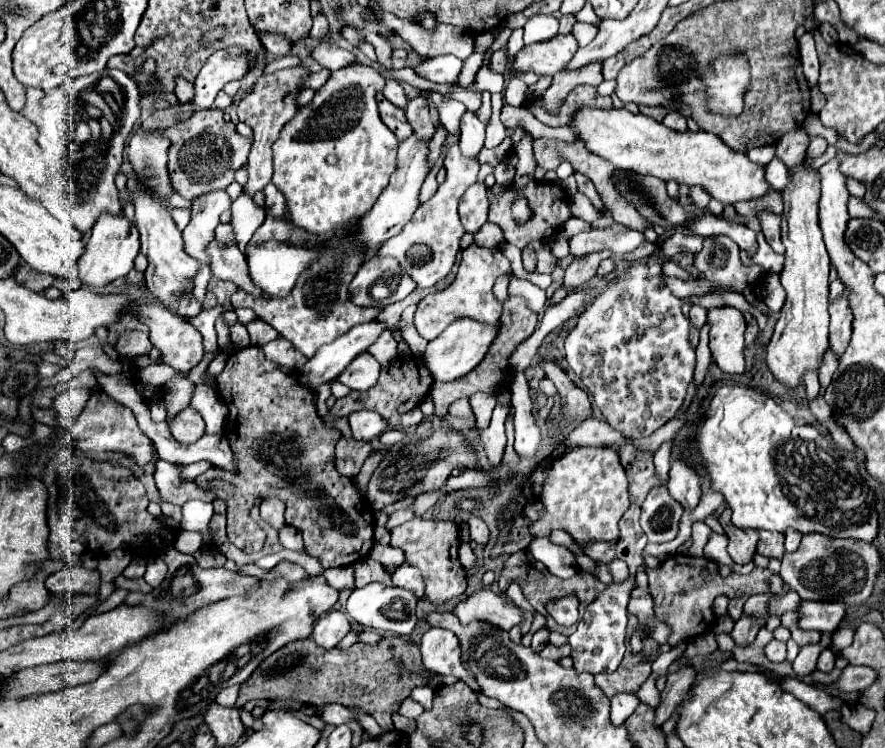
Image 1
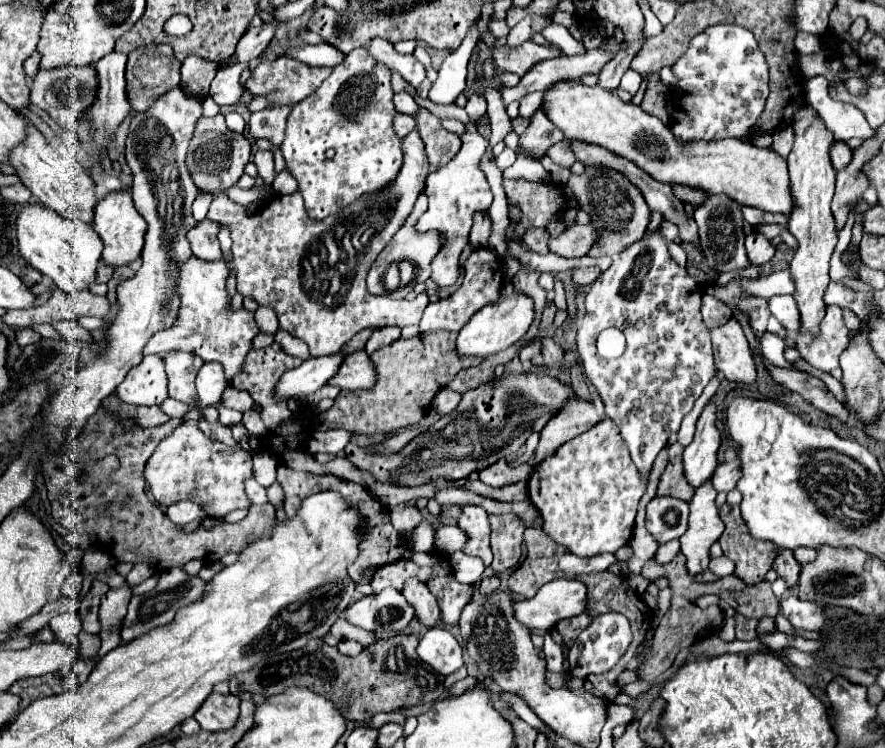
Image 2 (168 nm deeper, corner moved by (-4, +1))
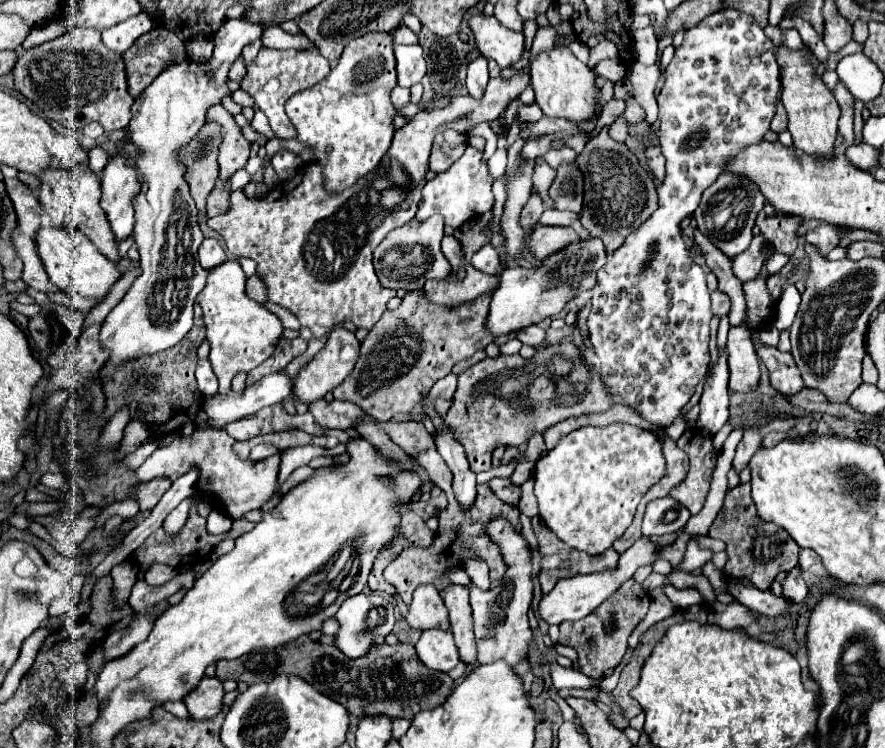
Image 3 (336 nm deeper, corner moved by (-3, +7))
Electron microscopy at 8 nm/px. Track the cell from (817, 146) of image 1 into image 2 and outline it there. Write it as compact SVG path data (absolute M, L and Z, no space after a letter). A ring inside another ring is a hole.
M835 142L833 148L831 148L831 162L837 170L843 170L845 166L849 166L851 162L851 148L847 144L841 144L841 142Z

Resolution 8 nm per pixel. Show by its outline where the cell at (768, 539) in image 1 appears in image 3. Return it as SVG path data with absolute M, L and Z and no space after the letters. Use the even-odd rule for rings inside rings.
M794 566L792 570L786 572L786 578L782 580L782 594L792 600L792 602L802 602L808 594L806 582L802 578L802 568Z

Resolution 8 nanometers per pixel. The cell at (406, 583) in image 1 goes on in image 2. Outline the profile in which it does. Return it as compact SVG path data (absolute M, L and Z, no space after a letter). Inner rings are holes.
M409 580L403 588L403 596L407 598L407 602L413 606L415 610L415 618L425 626L425 628L435 628L441 612L437 606L435 596L429 592L427 584L419 582L419 580Z

